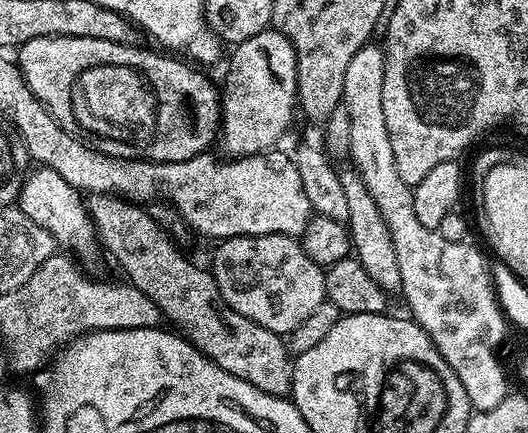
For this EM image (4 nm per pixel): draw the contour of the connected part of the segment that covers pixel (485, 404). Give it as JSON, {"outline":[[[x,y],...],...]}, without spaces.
{"outline":[[[370,41],[347,61],[347,74],[343,77],[343,93],[341,102],[347,107],[351,121],[351,137],[348,158],[353,159],[352,166],[363,177],[363,185],[371,197],[375,197],[375,205],[379,205],[379,213],[383,213],[383,221],[387,221],[387,229],[391,229],[391,242],[395,245],[395,257],[399,261],[399,277],[401,278],[400,294],[405,294],[405,303],[409,306],[408,314],[417,317],[421,307],[429,307],[419,316],[419,322],[427,337],[439,349],[443,361],[447,365],[459,369],[463,389],[467,389],[469,406],[474,412],[495,409],[499,401],[510,394],[511,387],[505,380],[505,371],[501,368],[501,359],[497,356],[497,346],[505,339],[507,318],[502,311],[494,291],[494,282],[490,275],[490,264],[472,247],[472,242],[456,243],[441,237],[438,230],[427,229],[427,225],[415,217],[413,204],[413,187],[399,177],[399,169],[395,169],[395,153],[391,153],[391,137],[387,137],[387,120],[383,117],[383,77],[385,76],[385,53],[376,42]]]}

